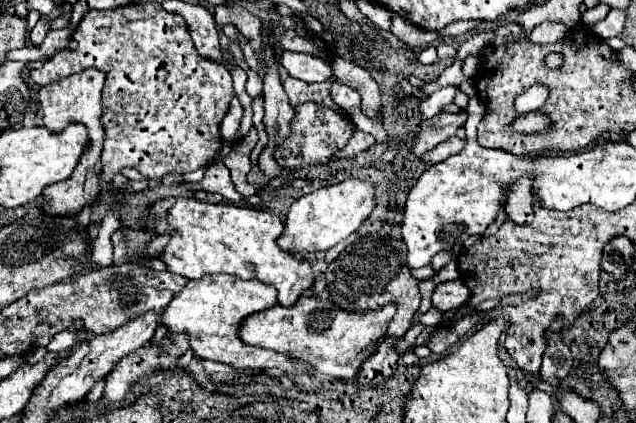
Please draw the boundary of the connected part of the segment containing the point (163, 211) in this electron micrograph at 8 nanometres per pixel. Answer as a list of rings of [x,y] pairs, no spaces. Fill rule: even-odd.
[[[167,197],[149,205],[145,213],[145,231],[151,235],[169,233],[171,241],[159,257],[167,265],[167,271],[185,279],[199,279],[205,273],[229,273],[247,281],[257,279],[277,289],[279,305],[283,307],[291,307],[299,295],[309,291],[315,279],[309,263],[297,261],[277,247],[275,241],[283,233],[283,221],[267,211]]]

